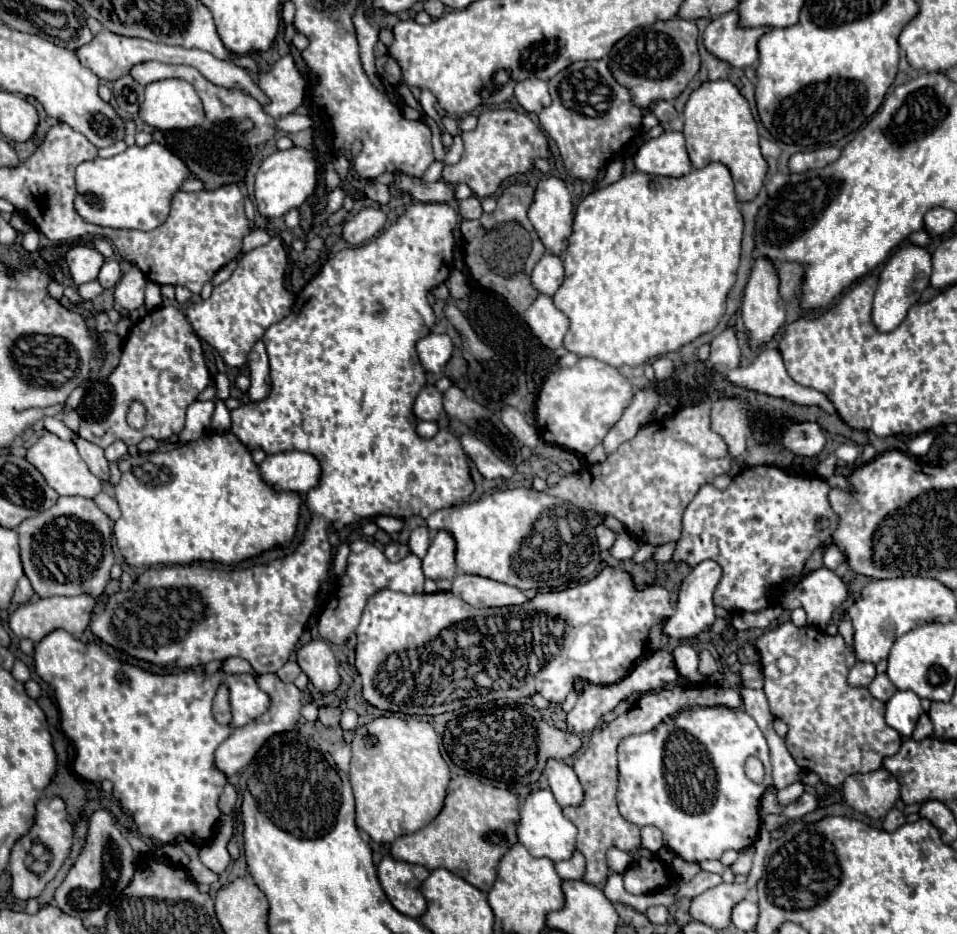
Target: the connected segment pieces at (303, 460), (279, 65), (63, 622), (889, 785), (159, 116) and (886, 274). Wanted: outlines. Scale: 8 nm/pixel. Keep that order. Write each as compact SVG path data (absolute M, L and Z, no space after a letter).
M294 450L266 456L260 466L260 472L272 488L306 494L318 486L322 466L312 454Z
M290 54L280 58L270 72L262 72L258 86L270 98L270 104L264 108L274 120L284 118L304 102L306 78L300 74Z
M80 594L80 596L72 596L72 598L66 598L66 596L36 598L32 602L18 606L12 612L8 624L18 638L30 638L32 642L38 642L40 638L44 638L48 632L52 632L56 628L62 628L70 634L82 634L86 630L86 626L90 624L94 606L96 606L96 600L90 594Z
M884 768L848 776L844 782L846 804L870 818L884 818L900 796L898 780Z
M158 80L154 84L146 86L146 98L140 104L140 112L138 112L140 120L144 120L146 124L150 124L152 128L158 130L186 130L186 128L194 128L198 124L204 122L204 108L202 108L202 100L196 94L194 86L186 80Z
M904 244L892 254L880 272L880 282L876 288L874 296L874 308L872 308L872 320L878 330L890 332L894 330L906 316L908 308L920 300L920 294L924 288L930 284L932 276L932 256L926 248L914 246L914 244Z

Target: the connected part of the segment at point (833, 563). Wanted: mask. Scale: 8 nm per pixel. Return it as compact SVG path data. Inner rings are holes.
M830 544L830 546L826 548L826 552L824 552L824 568L836 570L842 562L844 562L842 552L838 552L838 548L836 548L834 544Z

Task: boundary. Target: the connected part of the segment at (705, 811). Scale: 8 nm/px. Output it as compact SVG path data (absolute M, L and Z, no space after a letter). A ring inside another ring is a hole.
M696 706L682 710L672 724L658 724L644 734L632 734L618 744L618 810L636 826L656 826L664 834L664 846L686 862L720 860L726 850L744 850L754 844L760 828L758 804L764 790L772 784L770 752L764 734L756 726L754 718L742 708L726 706ZM748 756L756 756L764 762L766 778L762 784L754 784L744 774Z

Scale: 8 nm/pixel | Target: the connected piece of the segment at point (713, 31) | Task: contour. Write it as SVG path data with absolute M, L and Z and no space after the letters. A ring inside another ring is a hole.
M736 10L714 18L704 30L704 46L720 60L736 68L756 66L758 62L758 40L770 32L770 26L744 28Z

